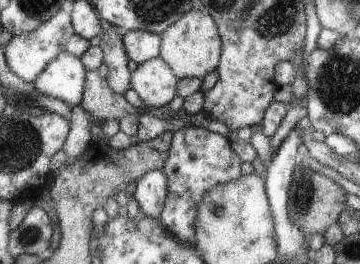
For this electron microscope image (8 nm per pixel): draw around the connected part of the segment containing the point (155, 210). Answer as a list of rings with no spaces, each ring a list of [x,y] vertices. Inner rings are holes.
[[[155,169],[145,173],[138,180],[135,199],[139,201],[141,210],[151,217],[160,217],[167,204],[169,179],[164,169]]]

